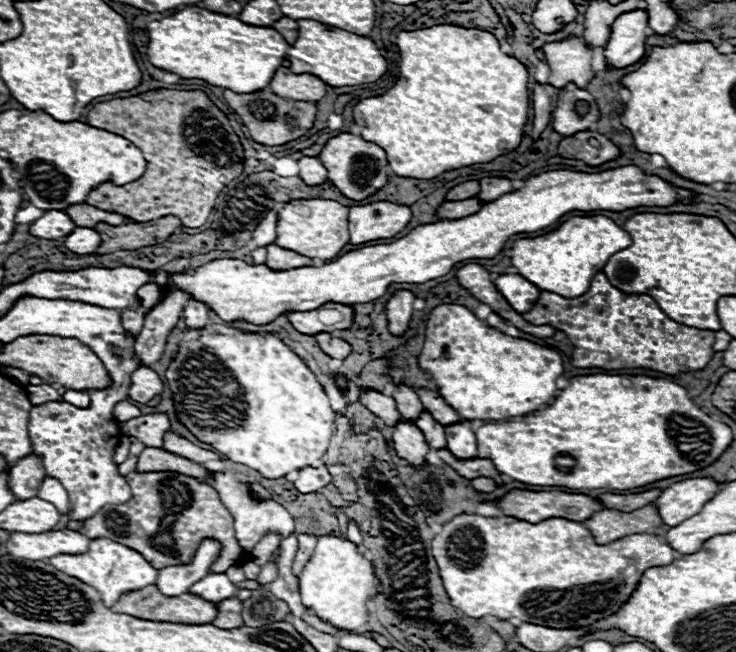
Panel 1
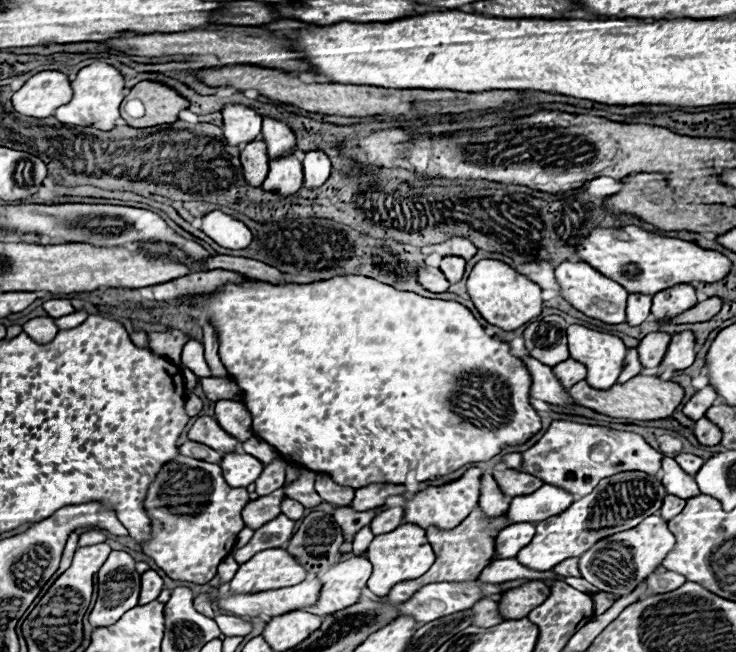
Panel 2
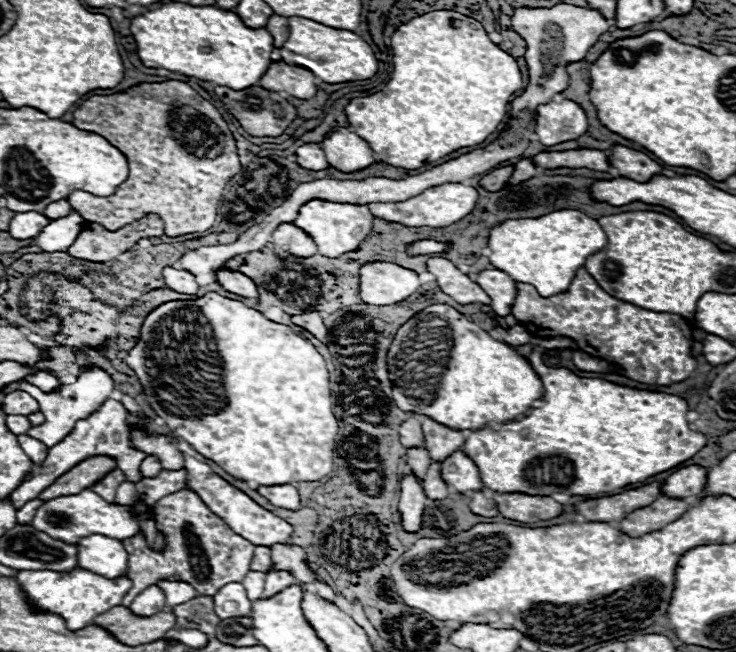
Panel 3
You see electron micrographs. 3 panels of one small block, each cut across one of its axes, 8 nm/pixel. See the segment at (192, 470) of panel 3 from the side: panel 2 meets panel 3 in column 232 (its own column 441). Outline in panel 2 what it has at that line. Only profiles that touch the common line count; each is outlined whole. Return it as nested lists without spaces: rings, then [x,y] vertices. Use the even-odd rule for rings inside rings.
[[[470,468],[466,470],[466,474],[450,484],[444,486],[432,486],[426,488],[418,494],[414,494],[404,508],[404,522],[408,524],[416,524],[424,530],[428,528],[440,528],[440,530],[448,530],[448,528],[456,528],[456,524],[460,524],[470,512],[472,508],[478,506],[478,496],[480,496],[480,476],[482,470],[480,468]]]

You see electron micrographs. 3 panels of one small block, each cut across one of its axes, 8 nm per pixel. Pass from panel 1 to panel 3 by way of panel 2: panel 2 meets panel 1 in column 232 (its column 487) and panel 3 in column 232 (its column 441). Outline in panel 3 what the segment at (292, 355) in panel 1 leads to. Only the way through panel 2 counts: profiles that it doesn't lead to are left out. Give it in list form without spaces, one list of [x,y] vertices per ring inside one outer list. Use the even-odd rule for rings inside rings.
[[[208,292],[196,300],[172,300],[160,304],[146,316],[140,328],[138,344],[128,352],[126,364],[136,372],[144,388],[144,394],[150,398],[148,400],[150,408],[156,412],[156,416],[164,418],[172,436],[176,440],[186,440],[196,452],[216,462],[222,470],[226,470],[234,478],[254,482],[258,486],[278,486],[278,484],[294,484],[294,482],[316,482],[332,472],[332,452],[334,452],[334,438],[338,434],[338,420],[332,414],[328,368],[324,358],[318,354],[318,350],[306,338],[298,336],[290,326],[272,322],[262,312],[248,308],[244,302],[224,298],[216,292]]]

